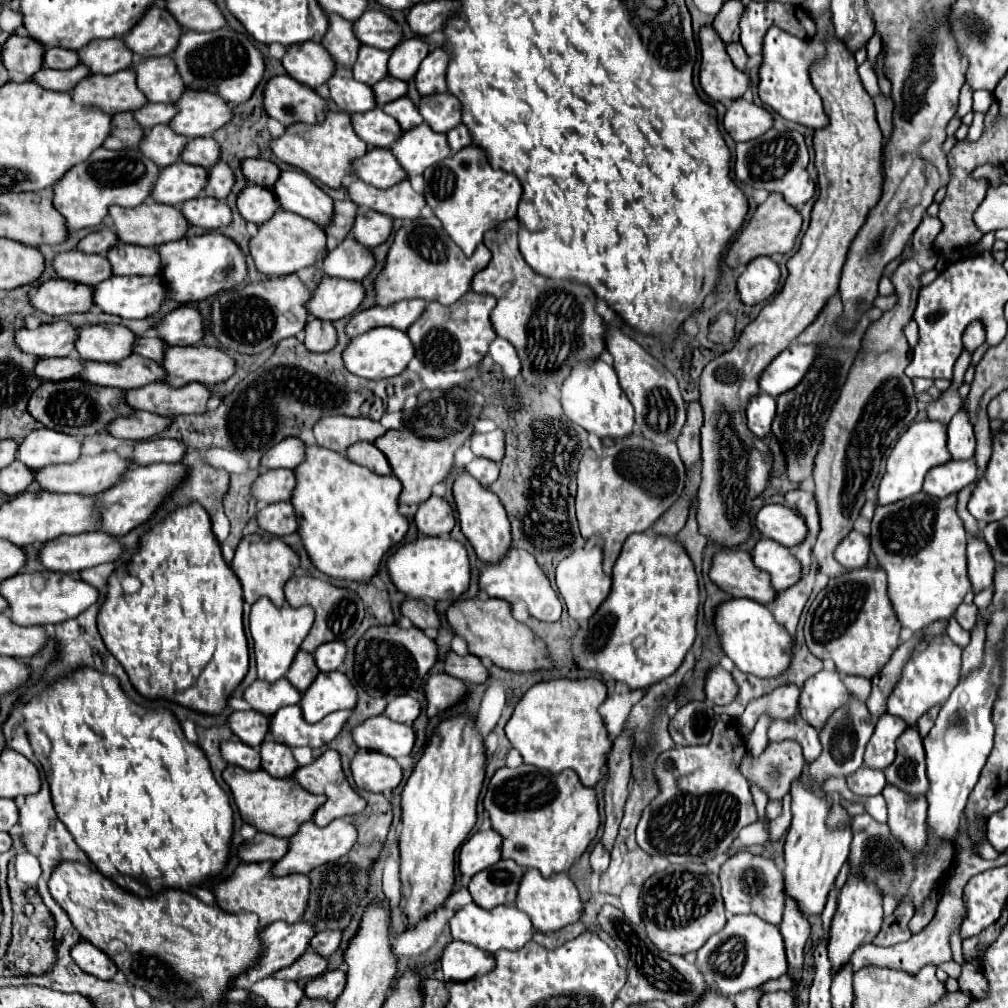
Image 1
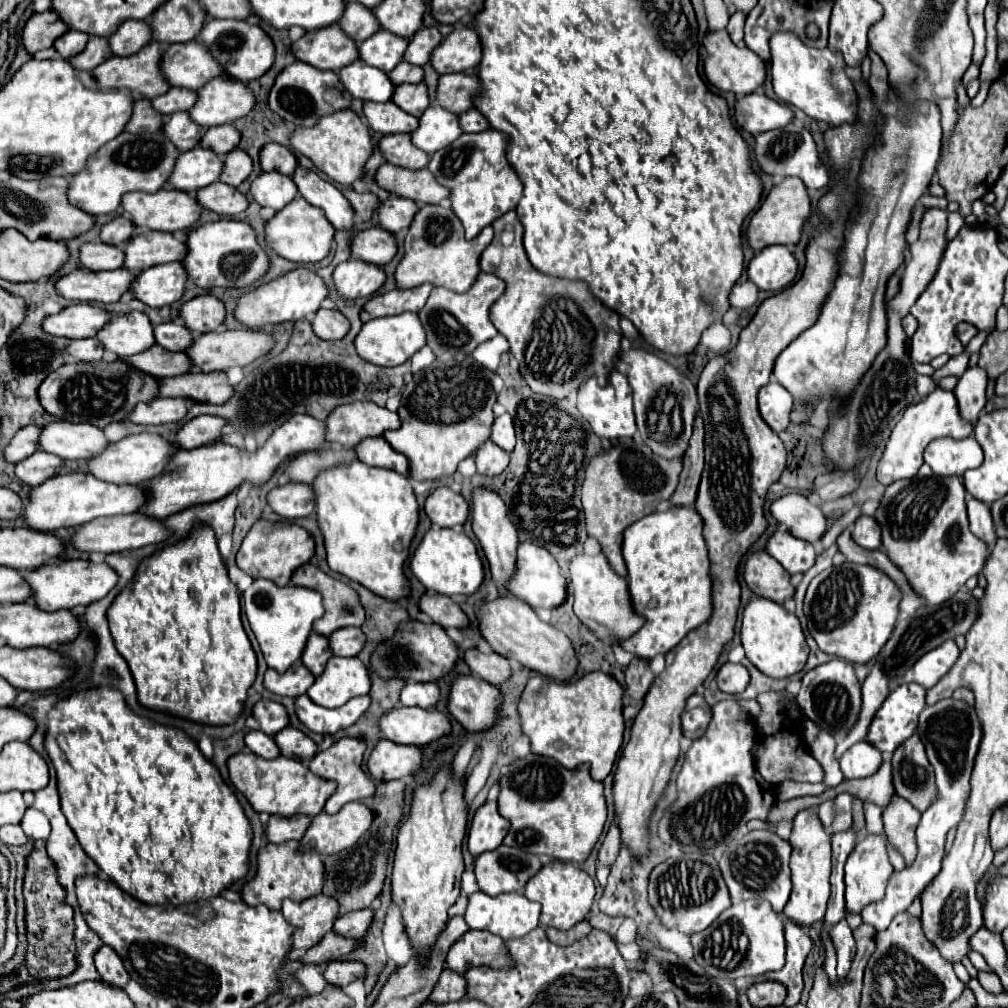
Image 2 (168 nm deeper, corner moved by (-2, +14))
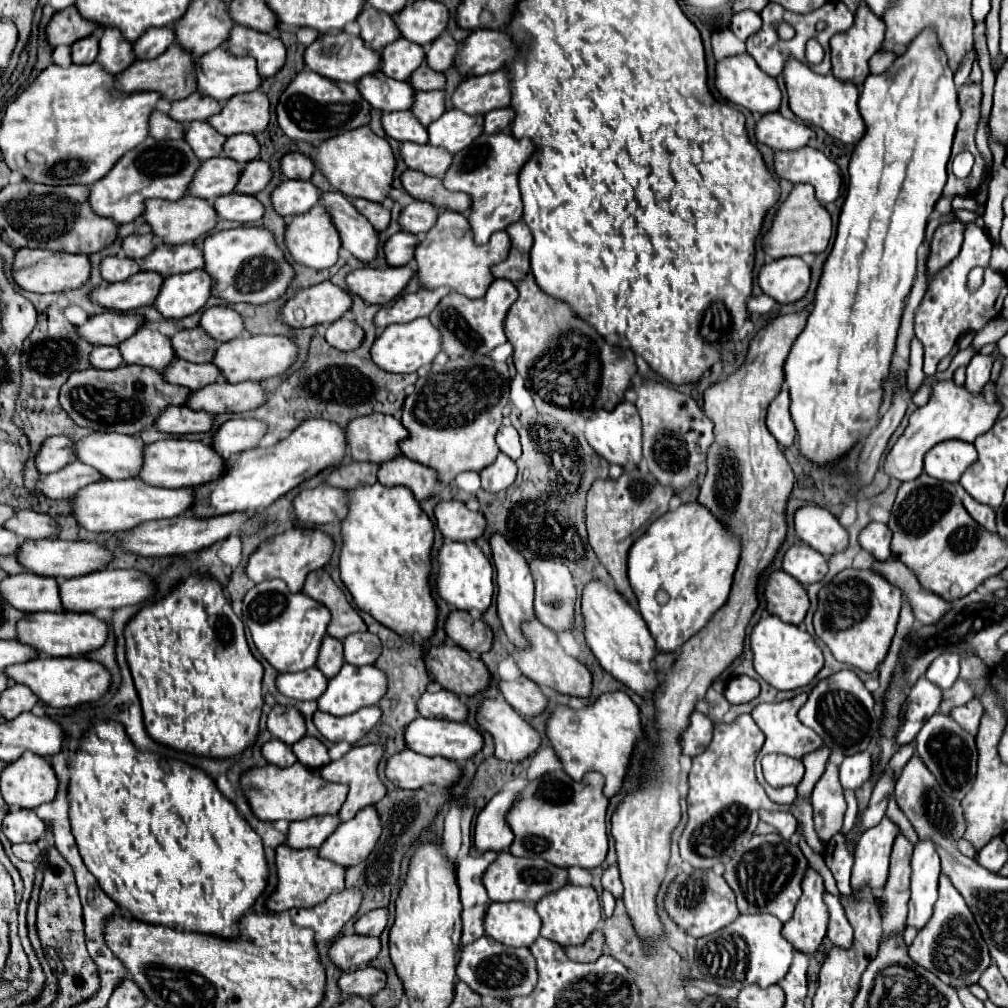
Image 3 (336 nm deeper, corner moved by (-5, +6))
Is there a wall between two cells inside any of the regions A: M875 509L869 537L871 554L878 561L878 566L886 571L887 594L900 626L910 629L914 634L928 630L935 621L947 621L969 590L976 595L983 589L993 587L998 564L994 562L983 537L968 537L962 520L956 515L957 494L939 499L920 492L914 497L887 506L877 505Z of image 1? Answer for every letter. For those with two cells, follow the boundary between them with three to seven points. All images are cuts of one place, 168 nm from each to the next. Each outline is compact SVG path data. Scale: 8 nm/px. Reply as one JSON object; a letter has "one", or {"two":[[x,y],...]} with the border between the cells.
{"A":{"two":[[968,537],[966,540],[966,572],[971,589]]}}

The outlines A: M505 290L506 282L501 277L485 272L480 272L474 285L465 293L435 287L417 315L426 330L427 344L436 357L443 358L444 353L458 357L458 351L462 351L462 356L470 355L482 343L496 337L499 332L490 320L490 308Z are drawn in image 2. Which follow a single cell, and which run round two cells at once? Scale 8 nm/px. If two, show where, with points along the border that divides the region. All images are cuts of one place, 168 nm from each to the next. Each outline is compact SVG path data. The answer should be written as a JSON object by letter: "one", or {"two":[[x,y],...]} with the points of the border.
{"A":"one"}

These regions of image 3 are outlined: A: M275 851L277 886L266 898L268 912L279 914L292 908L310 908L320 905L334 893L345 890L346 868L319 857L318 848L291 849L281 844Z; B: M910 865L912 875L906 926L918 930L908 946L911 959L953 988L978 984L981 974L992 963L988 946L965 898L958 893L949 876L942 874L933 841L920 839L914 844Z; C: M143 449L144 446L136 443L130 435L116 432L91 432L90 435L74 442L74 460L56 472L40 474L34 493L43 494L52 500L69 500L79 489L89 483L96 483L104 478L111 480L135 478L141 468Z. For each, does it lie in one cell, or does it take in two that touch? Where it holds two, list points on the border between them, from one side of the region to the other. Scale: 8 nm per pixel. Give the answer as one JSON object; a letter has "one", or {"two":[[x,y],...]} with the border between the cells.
{"A":"one","B":{"two":[[941,873],[937,879],[937,897],[932,913],[918,930]]},"C":{"two":[[75,459],[92,466],[104,477]]}}

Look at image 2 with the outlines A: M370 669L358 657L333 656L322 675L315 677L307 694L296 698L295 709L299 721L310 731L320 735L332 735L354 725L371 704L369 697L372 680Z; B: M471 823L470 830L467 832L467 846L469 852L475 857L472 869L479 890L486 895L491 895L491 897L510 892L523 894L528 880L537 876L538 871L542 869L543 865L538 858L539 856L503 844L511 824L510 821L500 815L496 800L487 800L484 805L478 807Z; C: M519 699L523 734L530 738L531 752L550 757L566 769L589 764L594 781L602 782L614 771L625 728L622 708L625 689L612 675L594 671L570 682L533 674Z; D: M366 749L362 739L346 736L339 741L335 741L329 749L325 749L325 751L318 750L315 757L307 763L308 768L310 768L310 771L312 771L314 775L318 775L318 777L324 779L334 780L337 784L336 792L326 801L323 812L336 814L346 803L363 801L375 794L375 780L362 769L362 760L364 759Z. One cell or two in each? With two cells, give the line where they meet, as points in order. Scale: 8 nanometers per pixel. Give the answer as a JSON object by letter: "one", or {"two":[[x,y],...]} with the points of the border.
{"A":{"two":[[307,693],[316,704],[329,708],[340,706],[352,697],[363,694],[368,695]]},"B":{"two":[[503,844],[492,850],[481,852],[475,858]]},"C":"one","D":"one"}

